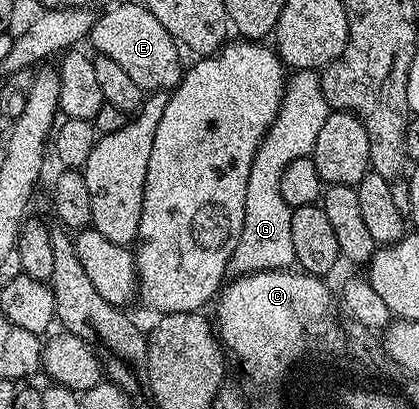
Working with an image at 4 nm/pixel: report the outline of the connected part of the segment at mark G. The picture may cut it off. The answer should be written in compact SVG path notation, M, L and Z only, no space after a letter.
M293 71L285 85L285 95L273 124L265 130L265 135L257 146L251 161L251 173L247 177L247 201L243 213L243 233L239 233L239 245L231 253L228 274L233 277L289 269L297 262L295 244L291 241L291 217L293 208L283 201L279 193L279 177L291 161L312 156L319 129L327 121L330 105L323 97L321 76L317 71Z

